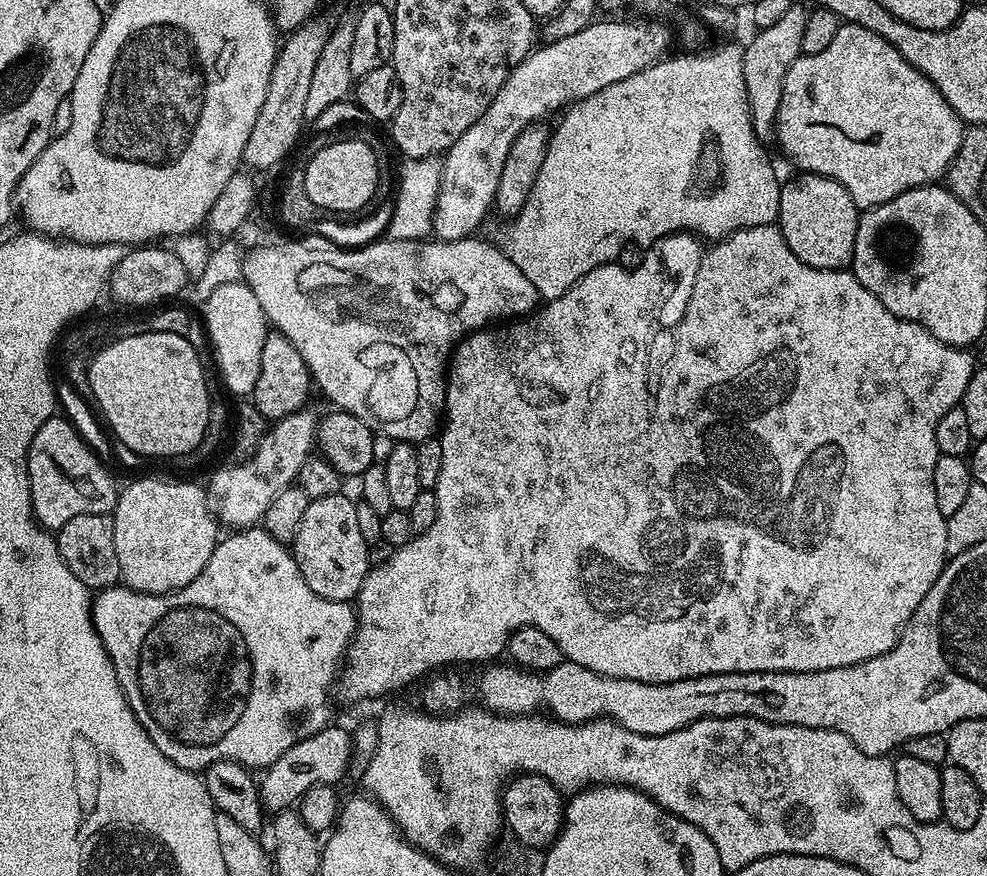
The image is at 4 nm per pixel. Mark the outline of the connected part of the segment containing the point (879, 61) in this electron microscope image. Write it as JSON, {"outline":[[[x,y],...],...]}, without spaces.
{"outline":[[[841,23],[838,34],[834,34],[834,38],[830,41],[830,46],[826,46],[826,50],[818,50],[818,54],[809,56],[797,55],[790,70],[786,70],[786,82],[782,86],[782,100],[778,106],[775,139],[780,140],[781,150],[797,164],[797,169],[800,172],[813,172],[819,176],[837,180],[850,193],[857,209],[867,210],[890,202],[894,198],[898,198],[898,194],[908,192],[911,188],[935,185],[939,181],[936,179],[939,176],[941,179],[947,173],[952,159],[958,154],[965,131],[965,121],[960,119],[957,112],[946,102],[946,98],[942,98],[942,94],[937,88],[910,62],[906,62],[906,58],[902,58],[902,54],[898,54],[898,50],[894,50],[894,46],[890,46],[890,42],[886,42],[886,38],[857,24]]]}

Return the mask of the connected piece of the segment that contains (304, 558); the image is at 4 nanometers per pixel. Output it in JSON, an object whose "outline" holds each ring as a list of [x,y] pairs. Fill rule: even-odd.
{"outline":[[[345,494],[309,500],[290,551],[306,578],[306,586],[327,600],[355,601],[370,567],[370,547],[357,523],[357,501]]]}

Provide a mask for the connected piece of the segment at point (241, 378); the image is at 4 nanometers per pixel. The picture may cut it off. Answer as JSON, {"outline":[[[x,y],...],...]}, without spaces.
{"outline":[[[240,280],[226,282],[218,286],[214,294],[210,294],[210,298],[202,301],[202,308],[204,308],[203,327],[206,329],[206,339],[210,345],[211,355],[216,355],[216,368],[220,371],[221,382],[238,396],[237,398],[251,397],[258,382],[258,370],[262,370],[262,342],[266,342],[270,331],[262,306],[258,306],[258,298],[254,298],[254,290]]]}

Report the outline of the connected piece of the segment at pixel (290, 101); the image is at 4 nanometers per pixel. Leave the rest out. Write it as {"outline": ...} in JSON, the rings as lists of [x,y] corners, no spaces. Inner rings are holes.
{"outline":[[[318,19],[301,25],[288,36],[285,44],[283,41],[279,45],[266,102],[262,102],[258,122],[254,122],[254,130],[250,130],[250,142],[246,142],[243,163],[249,164],[249,169],[272,168],[282,163],[288,151],[295,146],[300,131],[306,127],[306,97],[314,78],[314,66],[318,66],[318,57],[322,54],[322,46],[328,41],[329,33],[329,29],[324,28],[323,22]]]}

